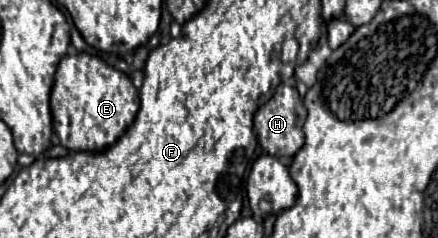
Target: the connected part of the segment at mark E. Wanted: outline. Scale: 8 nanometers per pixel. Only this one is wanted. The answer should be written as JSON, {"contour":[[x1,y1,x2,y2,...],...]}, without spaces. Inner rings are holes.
{"contour":[[90,53,64,55,54,75,50,93,52,127,58,141,70,151,104,151,132,125,140,107,132,79]]}

